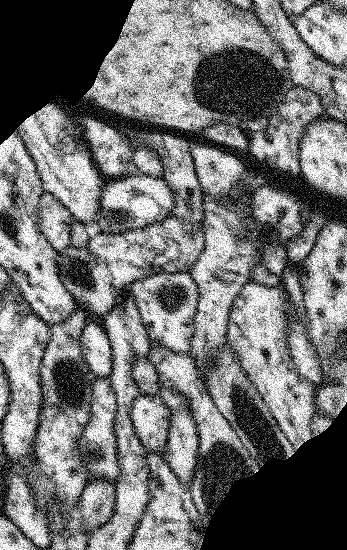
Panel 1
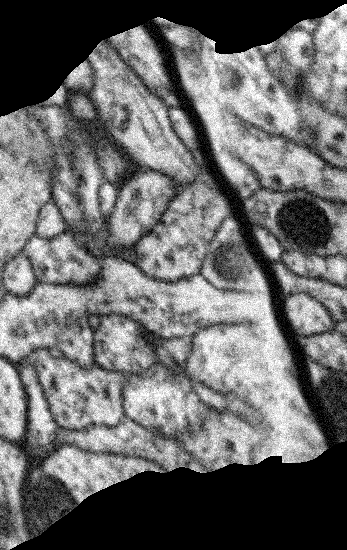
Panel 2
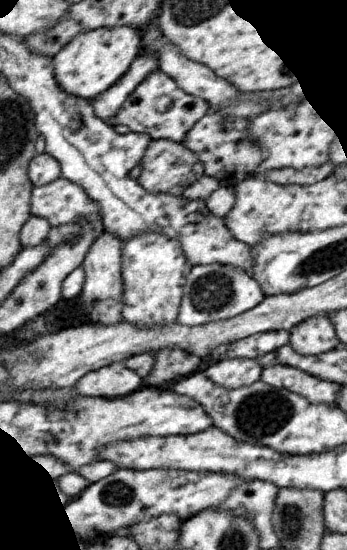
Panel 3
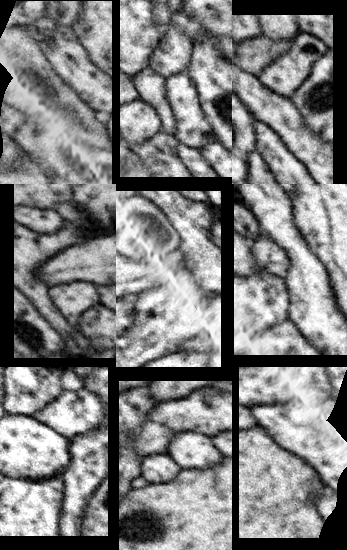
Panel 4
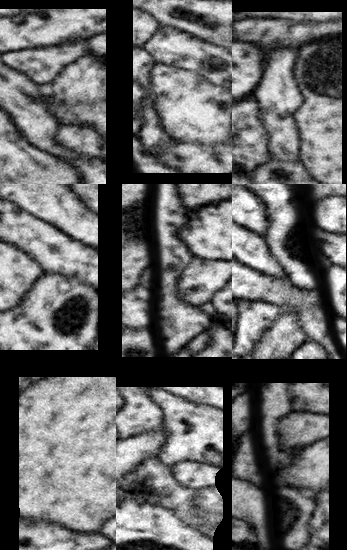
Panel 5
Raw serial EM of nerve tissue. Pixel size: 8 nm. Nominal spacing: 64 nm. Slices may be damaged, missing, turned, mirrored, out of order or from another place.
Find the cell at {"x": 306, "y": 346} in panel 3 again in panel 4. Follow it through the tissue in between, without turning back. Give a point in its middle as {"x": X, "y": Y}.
{"x": 137, "y": 120}

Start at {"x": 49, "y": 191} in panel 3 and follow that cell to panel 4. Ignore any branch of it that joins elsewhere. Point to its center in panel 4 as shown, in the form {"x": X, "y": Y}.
{"x": 191, "y": 449}

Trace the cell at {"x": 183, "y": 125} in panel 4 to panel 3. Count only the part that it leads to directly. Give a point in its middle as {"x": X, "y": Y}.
{"x": 317, "y": 391}

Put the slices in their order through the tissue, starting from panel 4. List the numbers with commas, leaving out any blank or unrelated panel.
4, 5, 3, 2, 1

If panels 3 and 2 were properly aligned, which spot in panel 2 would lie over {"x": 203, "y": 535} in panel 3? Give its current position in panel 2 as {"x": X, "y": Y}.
{"x": 319, "y": 91}

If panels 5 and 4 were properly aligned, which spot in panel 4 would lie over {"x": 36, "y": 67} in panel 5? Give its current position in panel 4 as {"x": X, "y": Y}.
{"x": 287, "y": 336}

